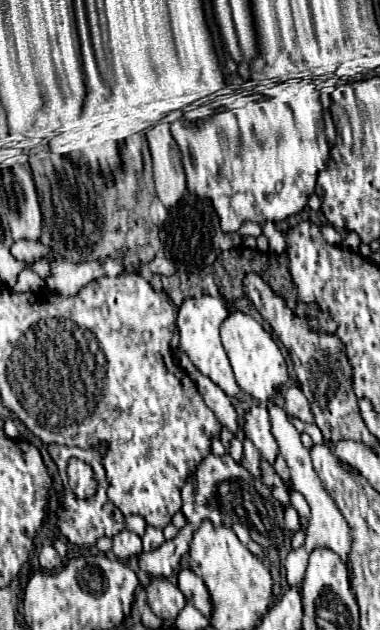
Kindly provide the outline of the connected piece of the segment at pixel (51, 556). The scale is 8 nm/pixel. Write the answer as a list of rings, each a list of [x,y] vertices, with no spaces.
[[[44,544],[38,558],[40,558],[40,566],[44,570],[56,570],[56,568],[62,566],[62,558],[58,556],[58,552],[54,550],[52,544]]]

